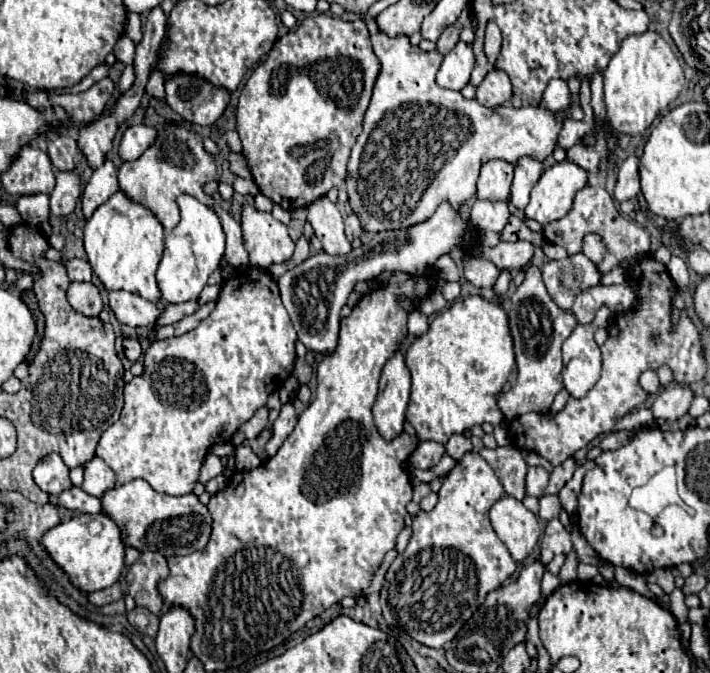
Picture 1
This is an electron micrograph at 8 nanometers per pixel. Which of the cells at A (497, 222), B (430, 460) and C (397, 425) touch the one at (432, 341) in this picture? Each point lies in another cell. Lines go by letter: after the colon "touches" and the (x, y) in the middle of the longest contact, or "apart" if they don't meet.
A: apart
B: touches (433, 440)
C: touches (410, 386)

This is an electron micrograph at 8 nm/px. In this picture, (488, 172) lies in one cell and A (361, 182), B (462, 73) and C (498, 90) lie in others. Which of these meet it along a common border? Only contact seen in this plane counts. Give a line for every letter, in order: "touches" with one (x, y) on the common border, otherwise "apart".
A: touches (487, 162)
B: apart
C: apart

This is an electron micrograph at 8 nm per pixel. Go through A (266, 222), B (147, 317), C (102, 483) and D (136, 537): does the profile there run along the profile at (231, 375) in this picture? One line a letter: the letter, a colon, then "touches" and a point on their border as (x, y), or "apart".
A: touches (258, 267)
B: apart
C: touches (108, 466)
D: touches (153, 488)

